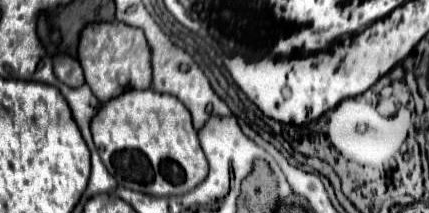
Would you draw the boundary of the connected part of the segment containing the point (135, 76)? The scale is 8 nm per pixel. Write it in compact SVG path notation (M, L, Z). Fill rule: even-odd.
M103 22L89 24L81 32L79 40L79 62L85 72L85 80L91 86L93 94L101 102L123 94L125 90L147 90L151 88L151 48L145 40L145 34L137 28L125 26L123 22Z

